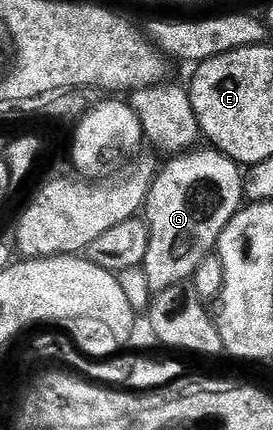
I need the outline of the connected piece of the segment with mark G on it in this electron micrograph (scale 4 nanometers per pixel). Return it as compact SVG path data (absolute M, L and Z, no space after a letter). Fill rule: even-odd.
M196 148L173 157L171 159L173 162L155 175L148 191L146 199L146 211L148 210L149 214L147 214L148 247L142 267L148 278L150 291L154 294L168 287L187 283L199 267L204 265L205 258L217 249L221 232L246 202L246 174L240 163L215 148L200 149Z

